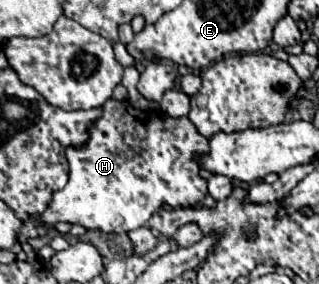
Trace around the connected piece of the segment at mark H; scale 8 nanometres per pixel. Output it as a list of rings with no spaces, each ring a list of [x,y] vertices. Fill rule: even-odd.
[[[109,100],[103,106],[103,114],[89,128],[89,140],[81,146],[67,146],[65,156],[69,160],[69,182],[63,190],[55,192],[51,202],[41,214],[31,214],[23,220],[19,230],[19,242],[47,236],[57,222],[81,224],[87,230],[125,234],[147,224],[151,214],[161,206],[195,208],[207,196],[207,180],[199,176],[201,154],[209,154],[209,142],[203,138],[189,118],[169,118],[161,112],[143,112],[129,100]]]

